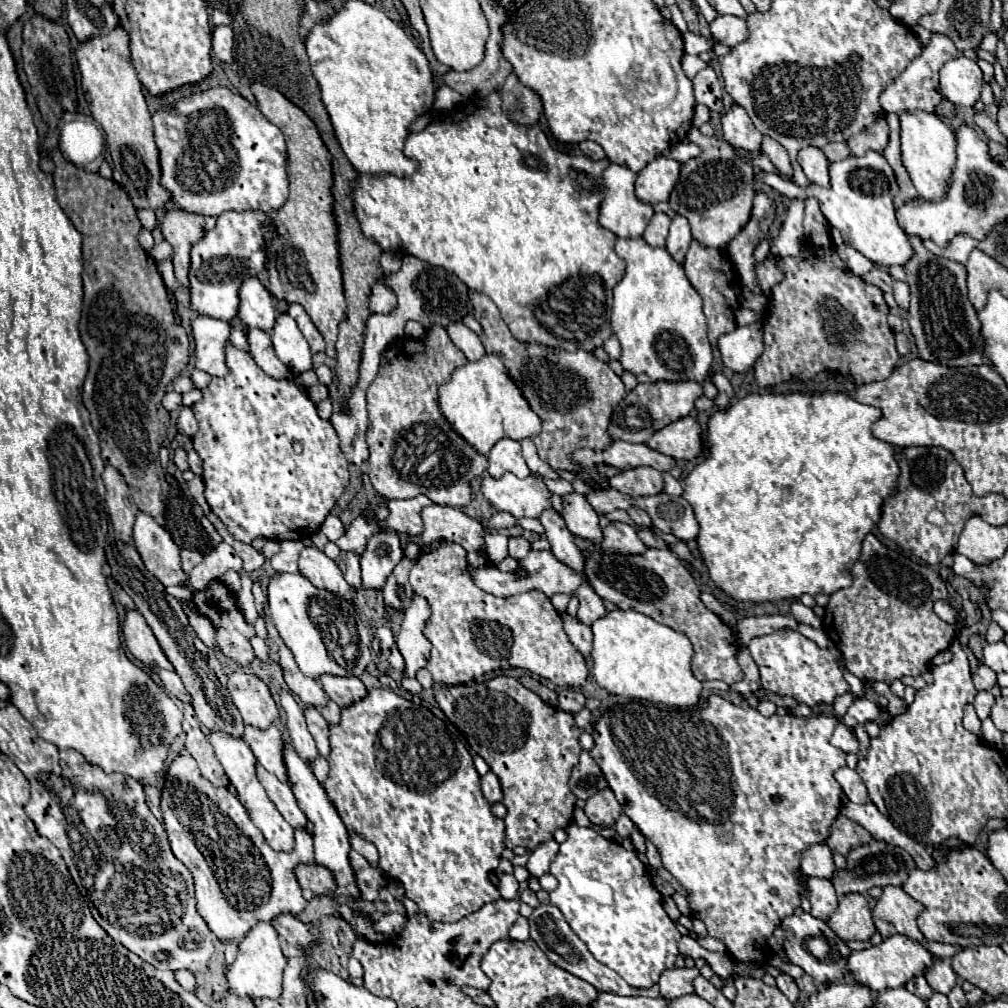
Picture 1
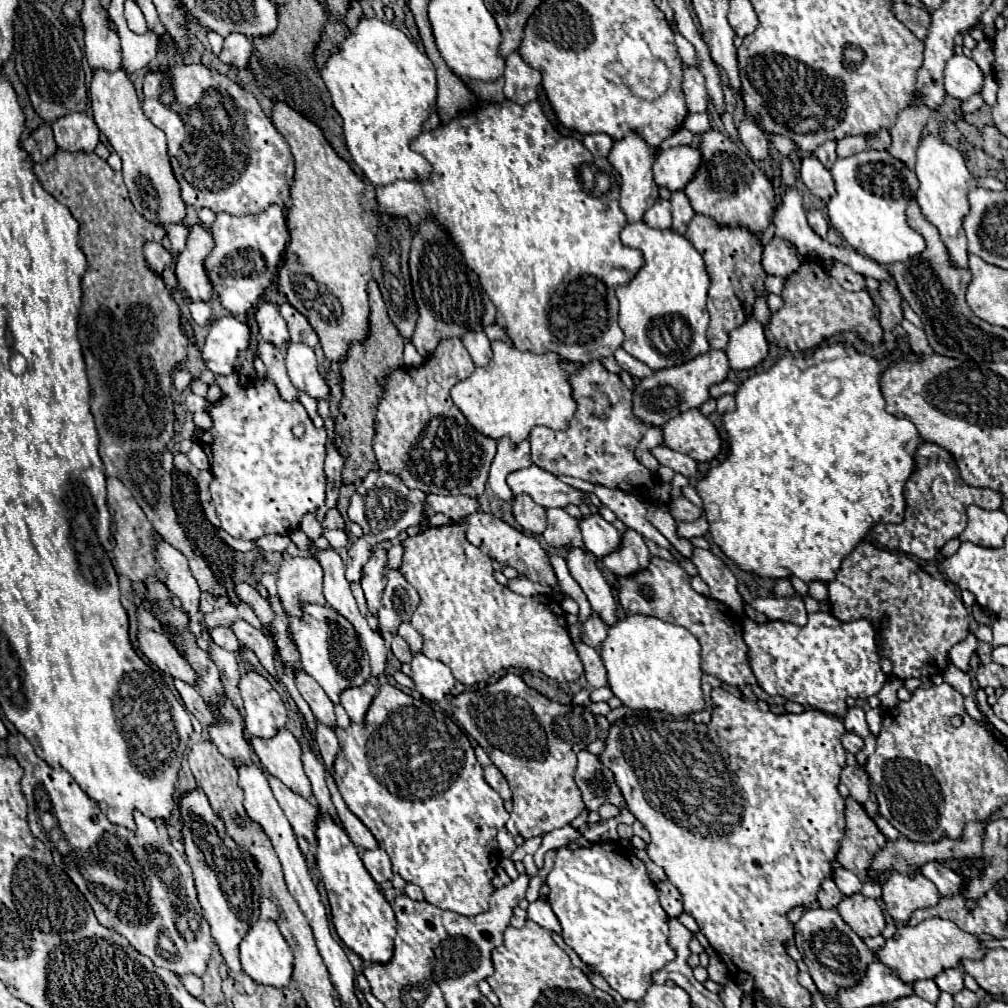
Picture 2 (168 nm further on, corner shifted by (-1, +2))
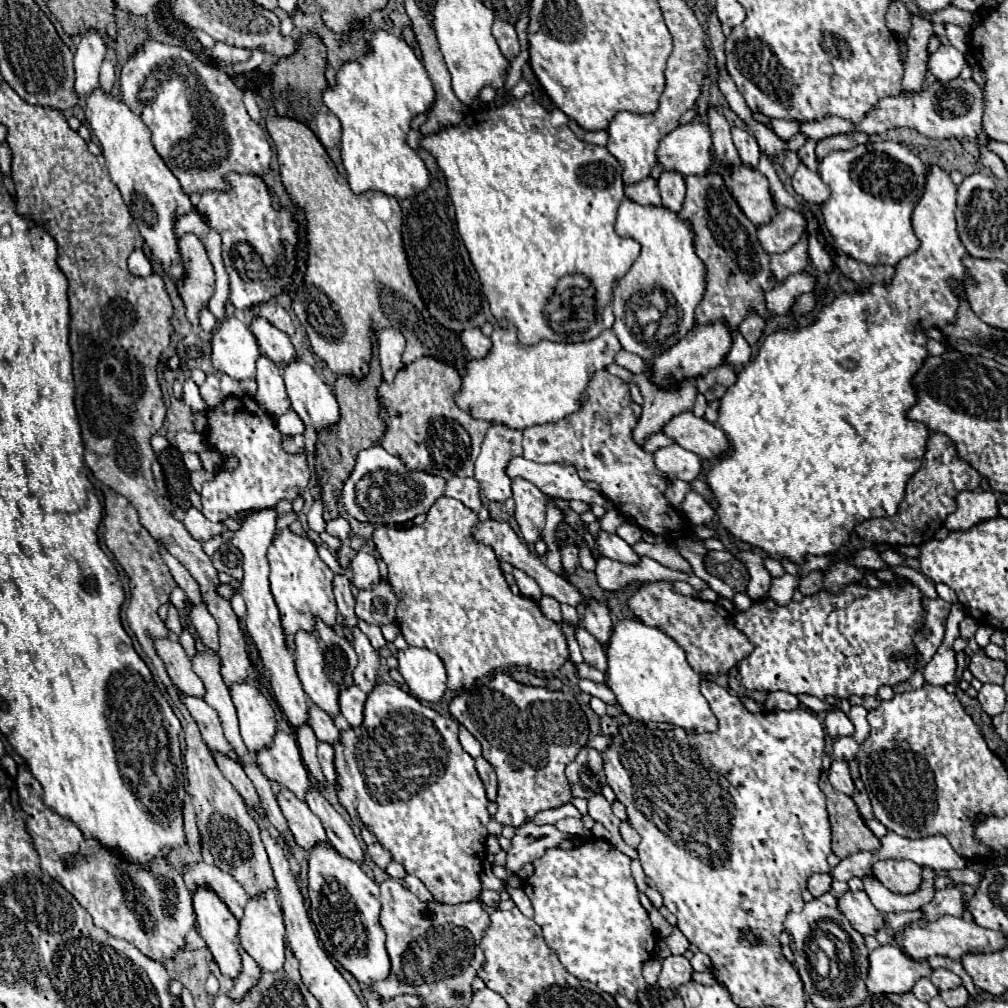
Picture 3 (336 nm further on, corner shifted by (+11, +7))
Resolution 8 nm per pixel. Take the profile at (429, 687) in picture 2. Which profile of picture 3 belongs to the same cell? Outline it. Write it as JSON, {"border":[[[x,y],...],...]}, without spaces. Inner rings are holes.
{"border":[[[408,647],[398,651],[398,671],[416,699],[436,703],[446,691],[446,669],[440,657],[428,649]]]}

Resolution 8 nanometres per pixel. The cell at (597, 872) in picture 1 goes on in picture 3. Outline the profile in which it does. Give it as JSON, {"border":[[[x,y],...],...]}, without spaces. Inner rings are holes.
{"border":[[[590,839],[572,849],[548,849],[534,863],[534,875],[524,881],[524,891],[534,907],[534,921],[542,927],[546,943],[558,953],[562,965],[578,979],[598,985],[610,995],[624,995],[630,1001],[646,987],[642,977],[644,961],[654,957],[658,933],[646,909],[640,905],[638,887],[632,877],[632,859],[604,839]]]}

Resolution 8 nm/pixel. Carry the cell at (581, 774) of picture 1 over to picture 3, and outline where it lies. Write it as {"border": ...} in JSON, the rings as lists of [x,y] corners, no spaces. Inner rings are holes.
{"border":[[[582,747],[572,763],[566,765],[566,777],[572,787],[574,797],[588,799],[602,791],[606,785],[606,775],[602,769],[602,757],[596,749]]]}

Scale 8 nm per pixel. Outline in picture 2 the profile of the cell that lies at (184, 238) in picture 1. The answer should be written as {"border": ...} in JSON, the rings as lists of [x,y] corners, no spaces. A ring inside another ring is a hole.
{"border":[[[192,226],[186,240],[186,248],[184,252],[180,252],[174,268],[178,288],[184,300],[208,302],[214,296],[212,282],[208,280],[208,270],[204,268],[204,260],[208,258],[212,248],[214,248],[212,234],[202,226]]]}

